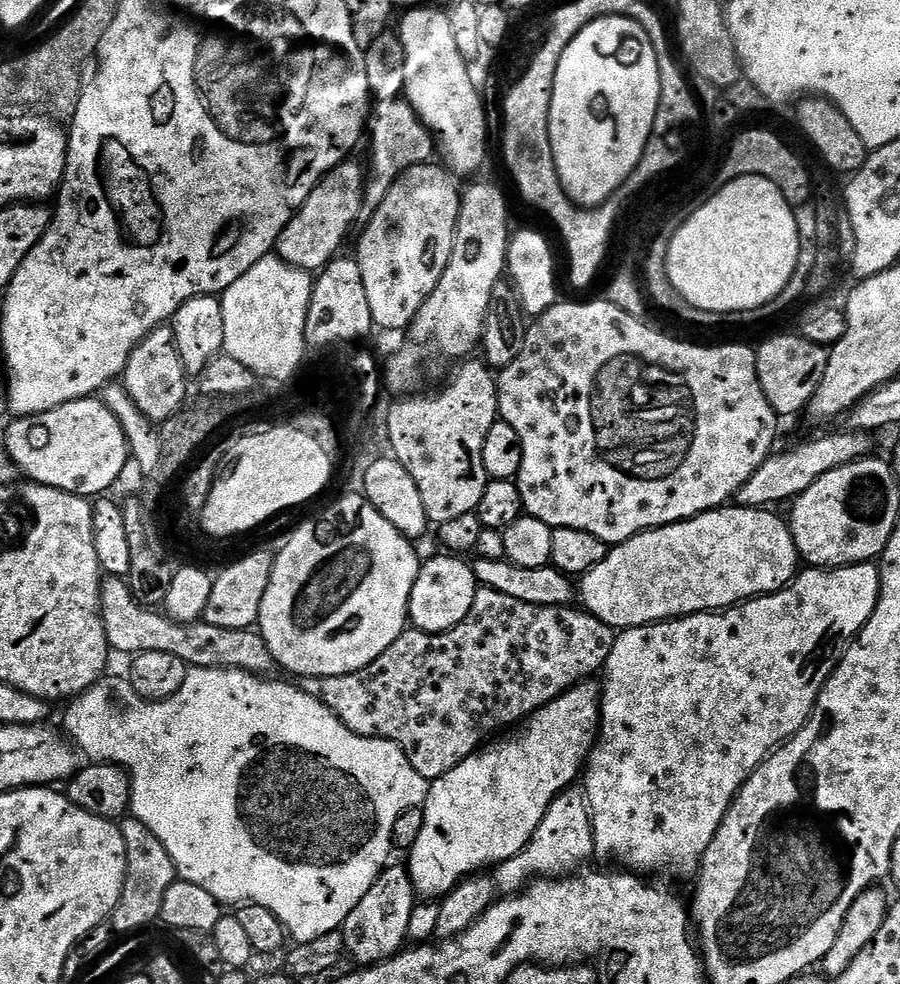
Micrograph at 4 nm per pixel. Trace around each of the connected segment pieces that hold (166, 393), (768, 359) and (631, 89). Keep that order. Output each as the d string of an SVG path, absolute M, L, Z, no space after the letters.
M171 327L156 328L135 348L124 367L122 383L134 406L153 422L169 420L175 412L185 407L189 399L190 378L182 366L182 358L178 354Z
M803 334L796 336L772 336L756 348L758 382L762 382L762 394L770 402L777 417L796 416L811 405L814 394L826 374L829 349L807 340Z
M603 16L594 22L590 22L590 26L586 26L586 30L582 30L576 35L574 42L570 42L570 46L566 46L566 50L558 62L558 70L552 87L552 98L547 101L550 106L548 133L550 134L550 146L556 163L556 173L562 182L564 193L575 204L580 205L581 208L594 208L613 199L617 195L616 191L619 193L623 189L624 184L630 178L630 174L638 166L646 146L653 139L652 127L654 126L654 118L658 114L658 98L661 94L662 82L658 78L658 54L654 54L654 46L650 42L650 38L646 38L646 30L642 30L642 26L638 26L638 22L621 16Z

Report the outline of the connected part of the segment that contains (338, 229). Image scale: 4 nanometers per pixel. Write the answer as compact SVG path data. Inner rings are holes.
M351 162L337 164L327 172L312 193L306 198L301 208L290 218L282 230L274 249L275 255L281 256L290 267L301 273L319 273L330 261L337 259L340 247L348 236L348 231L356 228L358 210L362 206L364 178L366 172Z

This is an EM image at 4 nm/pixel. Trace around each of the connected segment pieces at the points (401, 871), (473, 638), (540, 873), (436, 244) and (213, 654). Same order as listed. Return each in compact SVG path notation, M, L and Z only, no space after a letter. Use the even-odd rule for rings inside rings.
M389 866L384 873L366 890L362 902L354 906L350 918L346 918L342 929L344 947L349 957L357 960L357 965L380 964L396 956L409 943L410 914L416 909L418 893L412 884L412 876L407 867Z
M480 586L476 589L474 606L470 606L470 614L466 614L466 618L462 618L462 622L458 622L458 626L454 626L449 632L422 632L419 628L409 627L398 638L394 638L394 642L390 642L390 646L386 646L384 653L378 658L374 658L374 662L370 662L370 666L366 666L361 672L351 672L341 676L310 676L303 681L302 687L315 700L321 700L347 728L354 730L359 736L389 740L397 744L402 750L402 754L406 754L406 758L410 758L410 766L414 766L414 770L418 770L418 774L422 774L422 778L431 782L442 778L442 774L454 770L454 766L458 766L458 762L462 762L477 751L489 739L487 736L491 732L496 732L499 728L509 727L508 729L511 729L513 726L527 721L528 717L534 715L539 708L546 706L552 700L557 700L566 690L595 677L592 675L595 672L597 675L603 669L606 658L610 658L610 650L614 650L617 635L617 629L610 627L606 622L602 622L598 617L592 616L579 607L534 606L530 602L518 602L518 598L510 598L510 594L498 594L498 590Z
M573 786L564 789L554 802L546 810L538 830L534 830L534 838L530 838L528 845L523 848L514 858L510 858L505 864L495 869L494 879L496 887L501 893L515 894L525 887L526 882L533 878L560 878L565 874L577 871L579 864L584 864L588 859L593 859L592 847L592 814L588 811L588 798L579 787Z
M439 163L414 166L397 180L382 206L378 206L374 218L359 233L360 249L354 252L354 256L360 261L362 283L366 286L366 299L370 302L372 322L377 329L385 328L388 332L411 329L418 310L422 310L426 298L430 298L434 286L438 286L442 270L446 270L446 262L450 262L460 213L461 193L458 188L456 192L452 183L453 177Z
M108 576L101 583L100 616L113 653L135 654L158 650L161 654L182 658L189 668L240 668L243 672L255 672L263 677L275 673L272 671L278 668L259 631L252 628L226 630L222 626L210 626L203 618L193 624L180 624L163 611L153 610L133 598L123 576Z

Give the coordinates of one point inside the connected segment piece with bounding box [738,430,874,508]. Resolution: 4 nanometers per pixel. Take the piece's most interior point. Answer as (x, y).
(785, 475)

